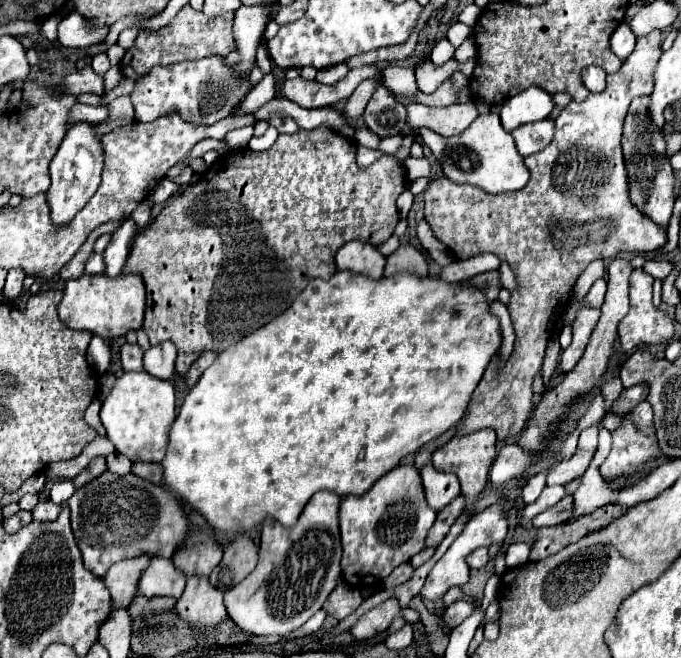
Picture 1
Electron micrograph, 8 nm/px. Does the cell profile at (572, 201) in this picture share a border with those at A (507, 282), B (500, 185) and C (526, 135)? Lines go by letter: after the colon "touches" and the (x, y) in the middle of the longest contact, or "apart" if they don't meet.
A: touches (513, 272)
B: touches (488, 192)
C: touches (547, 145)

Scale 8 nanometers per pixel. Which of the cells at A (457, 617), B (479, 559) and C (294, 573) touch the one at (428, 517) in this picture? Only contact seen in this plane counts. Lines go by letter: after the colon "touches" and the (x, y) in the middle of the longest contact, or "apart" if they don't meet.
A: apart
B: apart
C: touches (340, 539)

